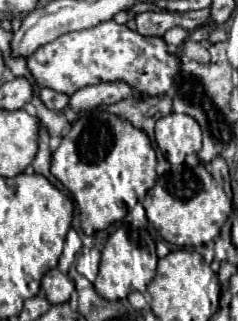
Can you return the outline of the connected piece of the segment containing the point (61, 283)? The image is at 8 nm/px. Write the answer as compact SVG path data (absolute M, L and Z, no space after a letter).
M52 269L48 271L44 277L42 277L42 293L46 295L46 299L56 305L56 303L66 303L70 299L74 291L74 283L68 275L60 273L58 269Z

